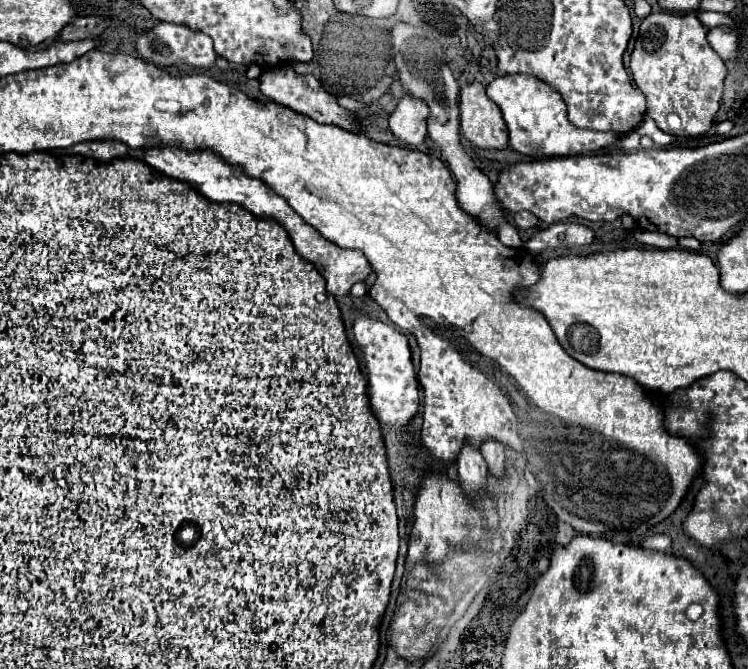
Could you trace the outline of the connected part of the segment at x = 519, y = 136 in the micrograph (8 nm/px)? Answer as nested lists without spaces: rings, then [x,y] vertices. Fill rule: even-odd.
[[[503,75],[493,79],[487,85],[487,97],[491,101],[497,103],[497,107],[503,113],[503,119],[507,123],[509,129],[509,145],[511,149],[515,149],[517,153],[523,155],[531,155],[531,157],[569,157],[569,155],[585,155],[585,153],[593,153],[599,151],[603,147],[611,147],[621,135],[617,133],[599,133],[599,131],[583,131],[579,127],[573,127],[567,119],[567,107],[565,103],[553,103],[553,101],[561,101],[561,95],[551,89],[547,83],[537,81],[535,77],[529,75]]]

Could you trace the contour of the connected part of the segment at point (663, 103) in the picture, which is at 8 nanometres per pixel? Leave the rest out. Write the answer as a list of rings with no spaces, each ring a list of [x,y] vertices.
[[[651,13],[643,19],[631,53],[631,73],[647,99],[647,115],[674,136],[707,133],[719,111],[727,67],[705,35],[695,15]]]

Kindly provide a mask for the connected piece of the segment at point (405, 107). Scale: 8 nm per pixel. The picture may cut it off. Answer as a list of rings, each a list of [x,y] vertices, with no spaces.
[[[403,97],[389,117],[389,131],[401,143],[409,147],[419,147],[427,137],[427,115],[429,109],[421,101],[413,97]]]

